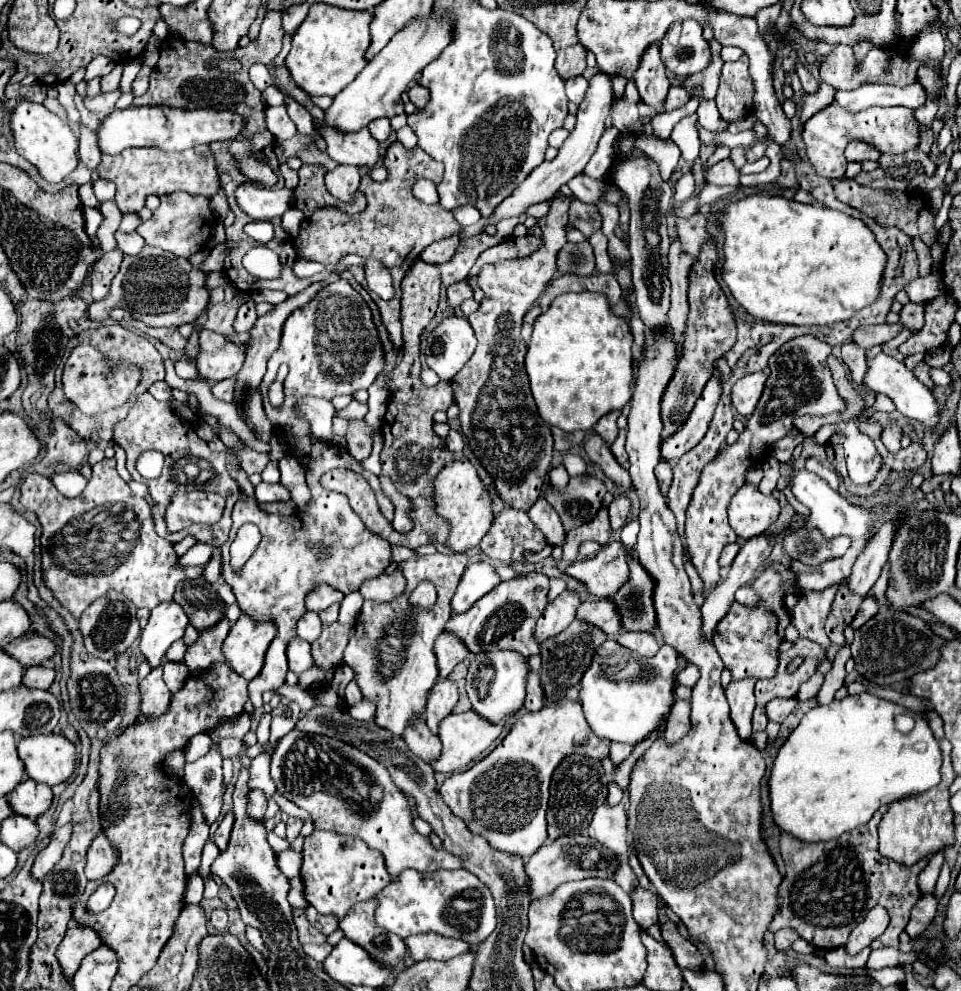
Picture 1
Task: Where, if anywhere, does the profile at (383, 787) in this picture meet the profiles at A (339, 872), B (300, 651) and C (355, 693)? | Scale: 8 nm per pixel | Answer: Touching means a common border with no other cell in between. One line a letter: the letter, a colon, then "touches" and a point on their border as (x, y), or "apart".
A: touches (364, 842)
B: apart
C: apart

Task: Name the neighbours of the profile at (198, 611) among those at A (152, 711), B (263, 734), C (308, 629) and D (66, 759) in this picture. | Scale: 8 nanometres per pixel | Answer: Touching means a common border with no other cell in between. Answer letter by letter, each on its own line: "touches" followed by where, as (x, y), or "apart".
A: apart
B: apart
C: apart
D: apart

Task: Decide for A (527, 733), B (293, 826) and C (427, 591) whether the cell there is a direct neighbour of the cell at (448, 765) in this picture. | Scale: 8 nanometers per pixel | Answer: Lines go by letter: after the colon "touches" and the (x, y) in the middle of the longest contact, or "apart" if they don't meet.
A: touches (455, 771)
B: apart
C: apart

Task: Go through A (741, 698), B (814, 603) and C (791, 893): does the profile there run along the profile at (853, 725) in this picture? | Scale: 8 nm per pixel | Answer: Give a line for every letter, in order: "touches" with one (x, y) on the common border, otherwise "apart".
A: apart
B: apart
C: touches (829, 838)

